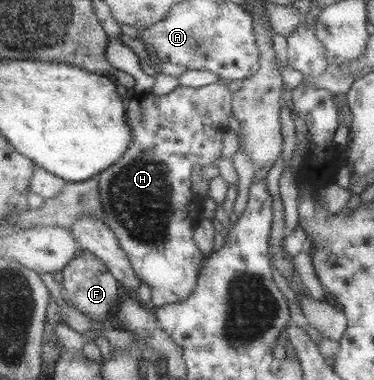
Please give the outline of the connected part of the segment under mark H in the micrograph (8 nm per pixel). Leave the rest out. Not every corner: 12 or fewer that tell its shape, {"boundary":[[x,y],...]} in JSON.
{"boundary":[[228,84],[132,95],[99,175],[106,222],[155,310],[207,255],[192,169],[222,156]]}

